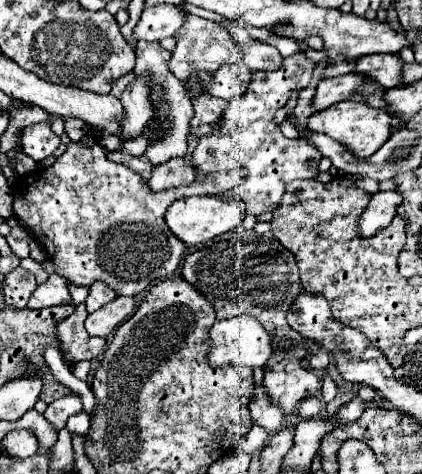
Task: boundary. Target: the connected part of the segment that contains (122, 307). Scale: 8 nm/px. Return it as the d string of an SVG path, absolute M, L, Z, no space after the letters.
M116 297L106 307L100 307L98 311L86 317L86 323L84 323L86 331L90 335L106 339L116 331L116 327L120 327L132 315L134 307L136 307L134 297Z

